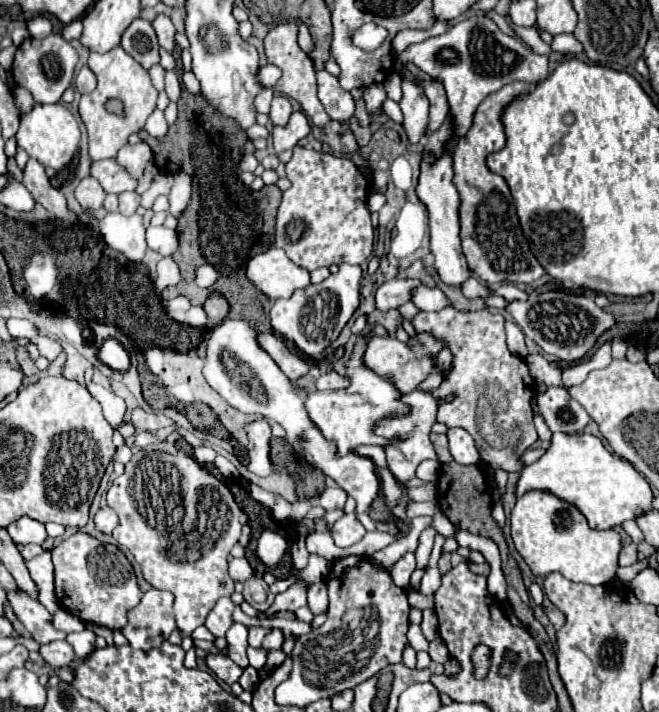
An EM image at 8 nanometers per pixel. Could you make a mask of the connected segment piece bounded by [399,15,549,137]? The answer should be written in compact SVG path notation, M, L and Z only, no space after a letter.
M485 15L467 17L451 27L449 33L439 37L429 37L421 43L413 43L399 53L401 63L413 63L435 81L441 81L447 91L453 117L457 117L455 137L463 137L471 123L473 113L479 103L489 95L513 81L539 83L549 77L549 59L535 55L521 39L505 35L491 19Z

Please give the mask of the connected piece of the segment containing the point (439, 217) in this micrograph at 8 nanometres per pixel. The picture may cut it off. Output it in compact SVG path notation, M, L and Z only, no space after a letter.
M445 147L445 157L437 161L437 165L421 163L421 177L417 185L417 197L425 203L429 211L429 227L431 227L431 253L435 257L435 269L443 283L461 287L463 281L469 277L469 267L465 263L459 239L459 193L453 185L453 155Z

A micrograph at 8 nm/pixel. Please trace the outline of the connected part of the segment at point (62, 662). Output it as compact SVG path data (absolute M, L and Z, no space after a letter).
M53 641L41 647L43 659L53 667L69 667L75 659L75 651L67 641Z

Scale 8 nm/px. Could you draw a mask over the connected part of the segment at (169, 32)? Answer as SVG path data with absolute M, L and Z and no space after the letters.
M159 15L155 21L153 21L153 29L155 29L155 33L157 33L157 37L159 37L159 45L163 47L163 49L167 49L169 53L175 49L175 27L173 27L173 23L171 23L171 19L167 17L167 15Z

